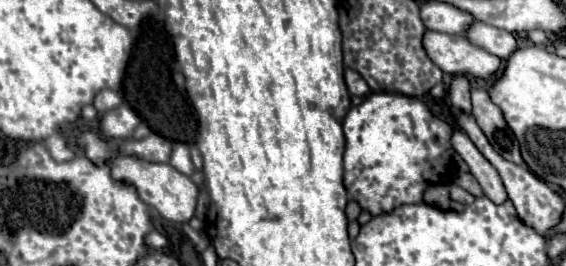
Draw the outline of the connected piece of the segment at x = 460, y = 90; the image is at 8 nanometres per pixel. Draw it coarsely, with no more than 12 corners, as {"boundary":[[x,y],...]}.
{"boundary":[[454,76],[448,92],[456,110],[470,112],[470,82]]}

